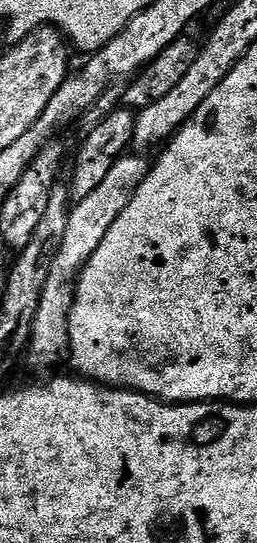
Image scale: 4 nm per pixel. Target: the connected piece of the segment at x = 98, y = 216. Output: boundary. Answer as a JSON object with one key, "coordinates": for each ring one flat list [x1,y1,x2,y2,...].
{"coordinates":[[132,154,121,155,110,169,110,173,106,173,102,185,94,189,94,193,71,204,66,221,66,233,56,246,56,256,48,269,38,311,34,317,32,336,28,338,26,359,28,355,28,363,32,367,52,367,59,361,60,354,65,354,68,345,68,317,72,312,74,286,80,270,90,261,94,249,102,245,102,237,106,237,110,225,114,225,114,221,118,219,118,213,122,213,122,209,131,201,133,191,136,191,140,182,148,176,149,160]]}

